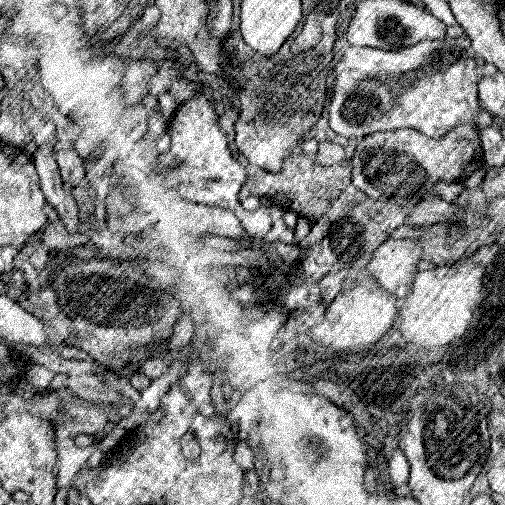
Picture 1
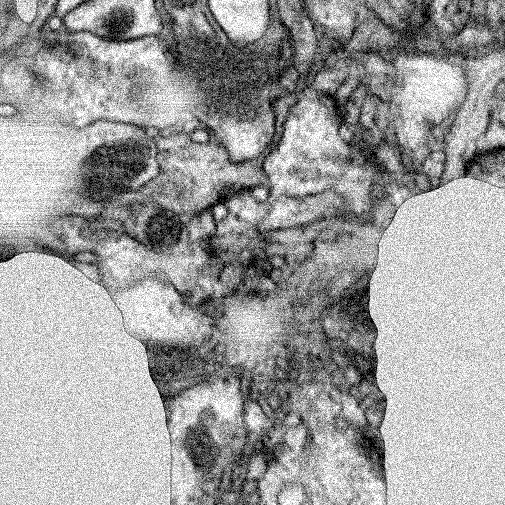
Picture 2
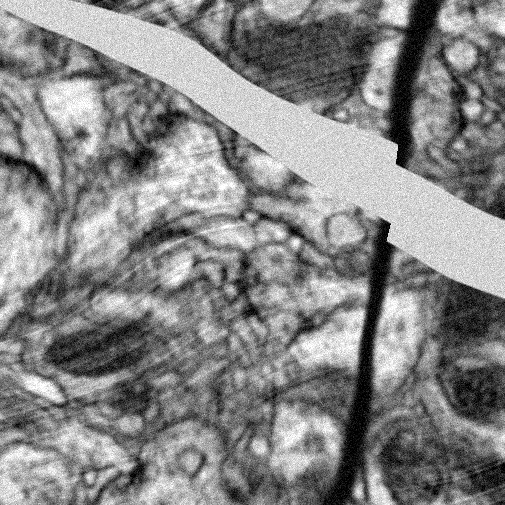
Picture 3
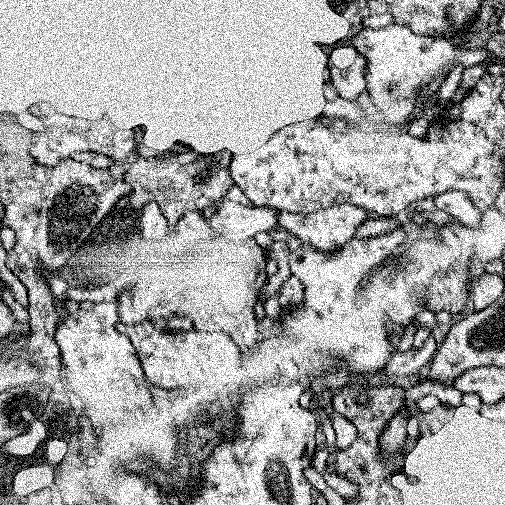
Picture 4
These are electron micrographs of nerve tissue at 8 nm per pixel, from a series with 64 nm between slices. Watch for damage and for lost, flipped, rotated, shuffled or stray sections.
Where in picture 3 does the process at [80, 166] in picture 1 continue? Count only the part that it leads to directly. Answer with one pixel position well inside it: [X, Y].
[67, 161]

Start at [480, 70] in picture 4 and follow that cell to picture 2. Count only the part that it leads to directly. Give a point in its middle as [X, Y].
[504, 113]

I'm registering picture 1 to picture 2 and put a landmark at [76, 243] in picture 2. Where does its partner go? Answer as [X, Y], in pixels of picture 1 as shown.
[433, 252]

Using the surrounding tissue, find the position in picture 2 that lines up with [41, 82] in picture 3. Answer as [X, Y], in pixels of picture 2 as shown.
[465, 66]

